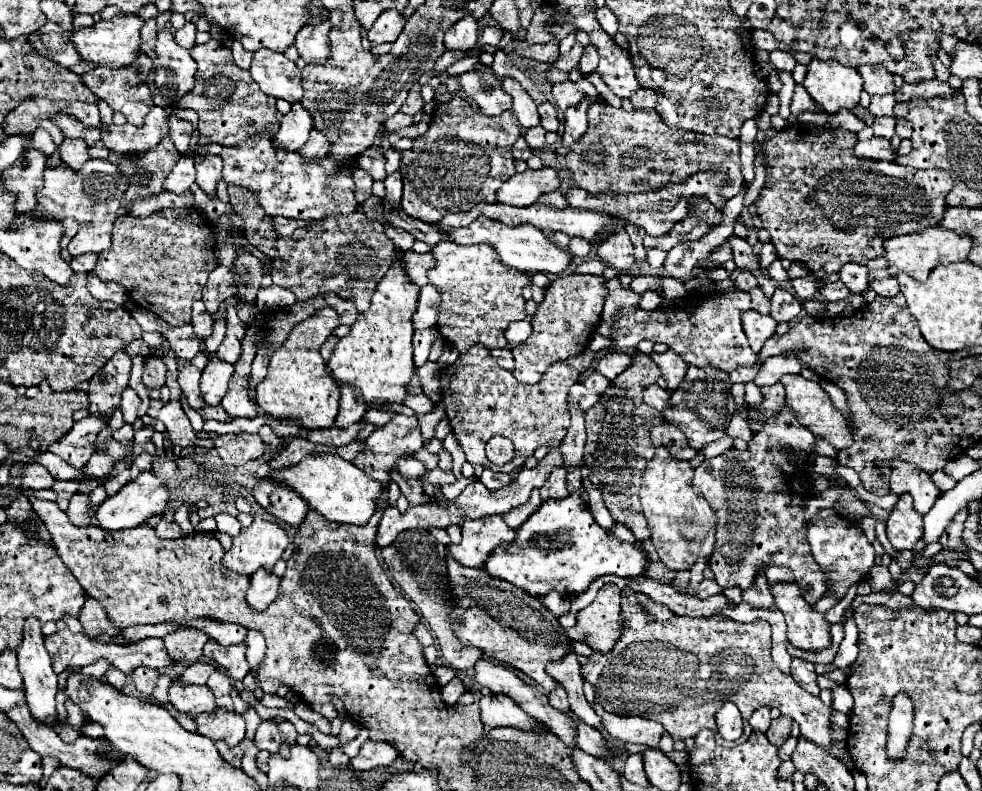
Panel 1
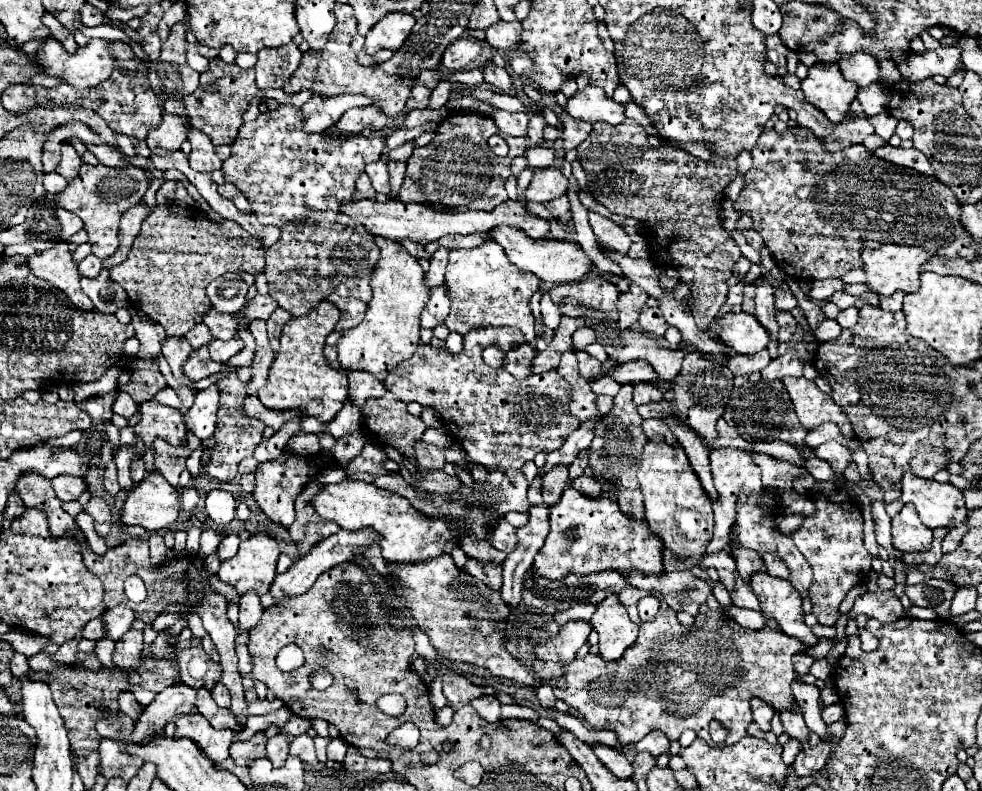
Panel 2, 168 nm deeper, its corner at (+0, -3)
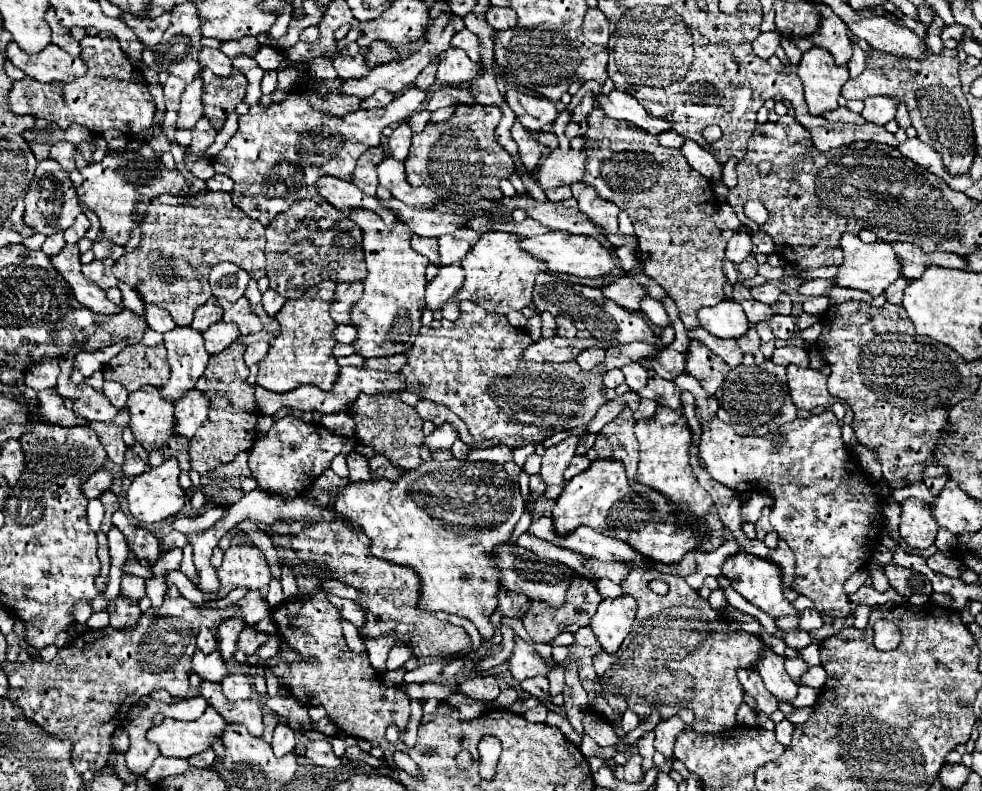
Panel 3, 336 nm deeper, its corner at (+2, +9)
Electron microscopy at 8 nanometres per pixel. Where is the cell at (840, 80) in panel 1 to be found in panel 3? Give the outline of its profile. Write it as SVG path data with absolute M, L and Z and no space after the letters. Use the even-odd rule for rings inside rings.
M819 46L807 50L797 66L797 74L805 86L805 100L811 114L835 110L841 88L849 80L849 68L837 66L833 56Z

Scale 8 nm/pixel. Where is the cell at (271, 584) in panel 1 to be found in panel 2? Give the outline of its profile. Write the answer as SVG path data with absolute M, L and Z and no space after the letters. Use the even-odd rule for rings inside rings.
M247 592L239 600L239 632L249 632L261 618L263 606L255 592Z

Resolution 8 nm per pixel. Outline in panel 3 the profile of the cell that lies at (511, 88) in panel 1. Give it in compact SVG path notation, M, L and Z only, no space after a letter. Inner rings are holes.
M461 30L453 36L451 40L451 46L455 48L461 48L467 52L467 56L475 62L475 64L481 64L481 40L477 34L469 32L469 30Z

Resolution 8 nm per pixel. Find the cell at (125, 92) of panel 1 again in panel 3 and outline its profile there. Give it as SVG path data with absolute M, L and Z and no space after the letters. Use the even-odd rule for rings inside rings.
M99 32L95 36L85 36L81 42L83 60L87 60L87 76L75 82L39 82L25 76L13 82L9 92L9 108L19 114L35 114L55 122L59 128L67 128L71 122L87 126L91 132L105 132L111 128L121 130L122 134L136 135L147 132L153 124L155 104L143 80L137 80L135 66L127 60L127 54L119 48L119 40L109 32Z

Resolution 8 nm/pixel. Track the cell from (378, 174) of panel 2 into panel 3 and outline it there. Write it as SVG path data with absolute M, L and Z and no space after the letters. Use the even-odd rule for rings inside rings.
M391 156L381 160L375 170L379 184L385 186L393 194L393 198L405 202L407 206L423 208L423 204L431 204L431 200L437 200L435 192L431 192L429 188L413 188L411 184L407 184L403 162L393 160Z

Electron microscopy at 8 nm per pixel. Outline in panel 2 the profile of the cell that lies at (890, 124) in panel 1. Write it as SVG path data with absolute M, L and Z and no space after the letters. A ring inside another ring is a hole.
M881 112L873 118L869 118L869 122L873 124L875 128L875 134L881 136L883 140L889 140L893 134L895 134L895 126L897 126L897 120L889 114L889 112Z

